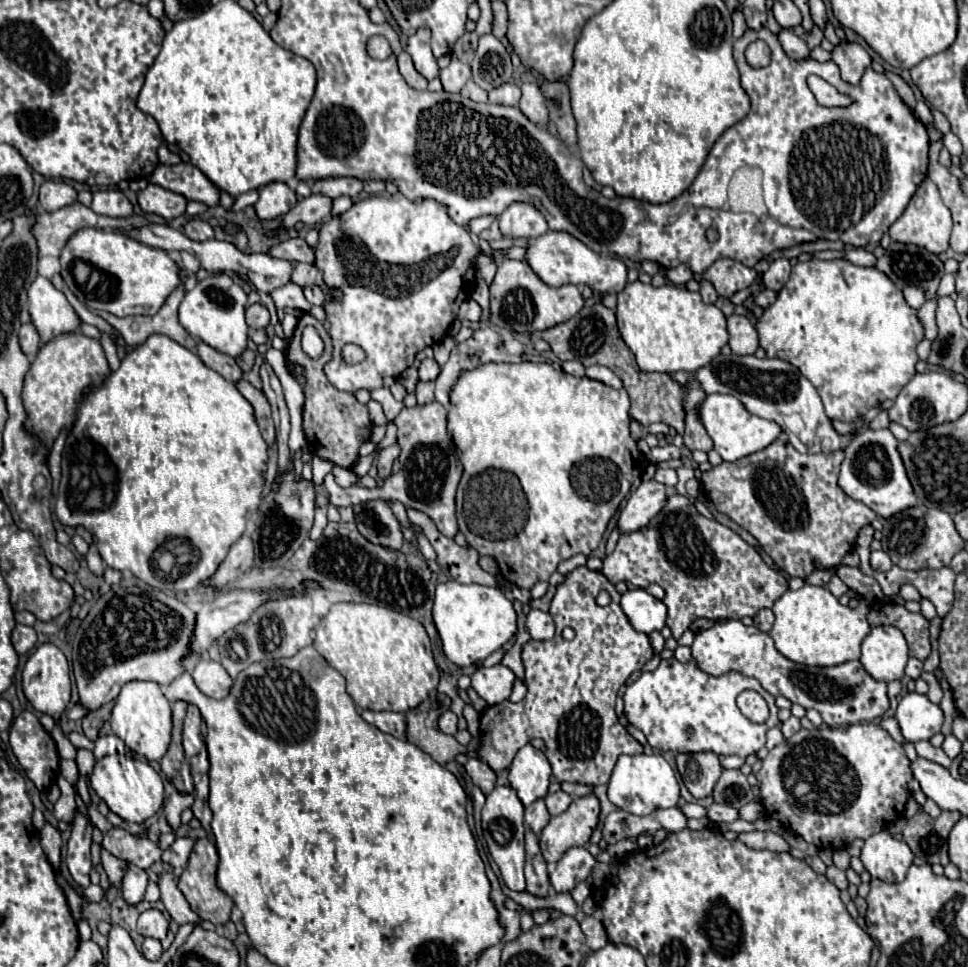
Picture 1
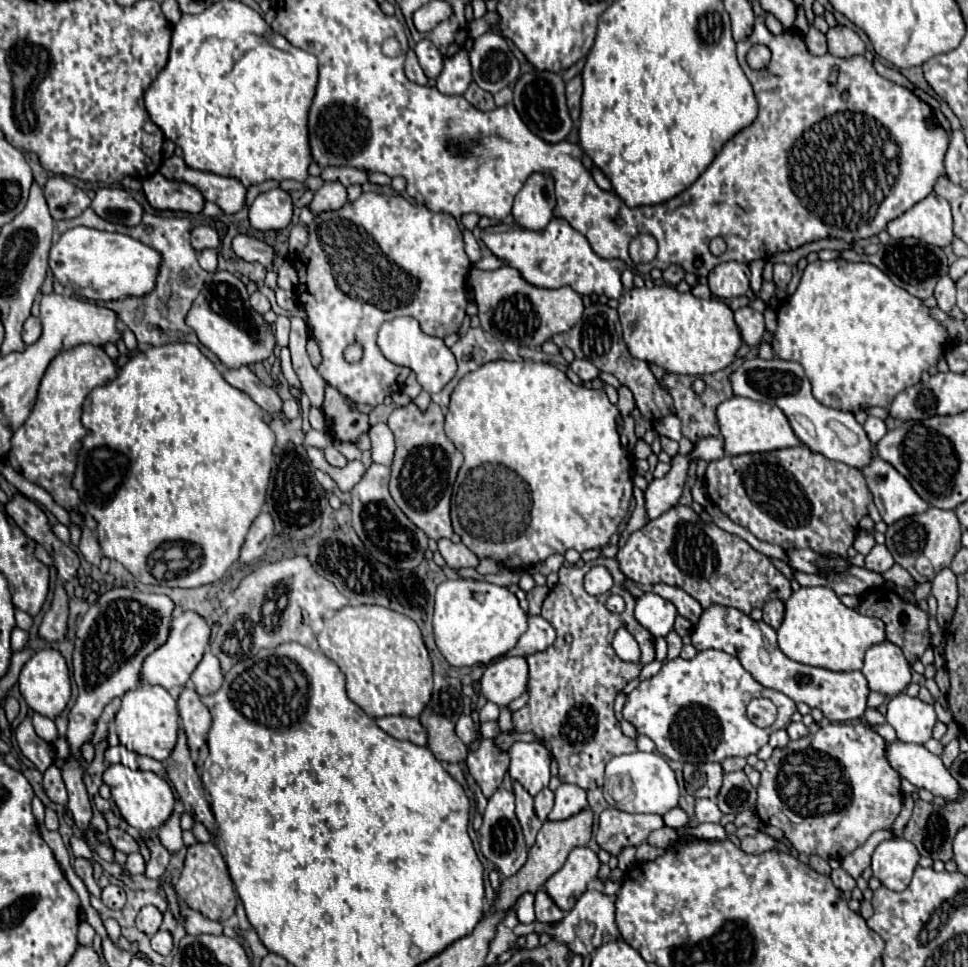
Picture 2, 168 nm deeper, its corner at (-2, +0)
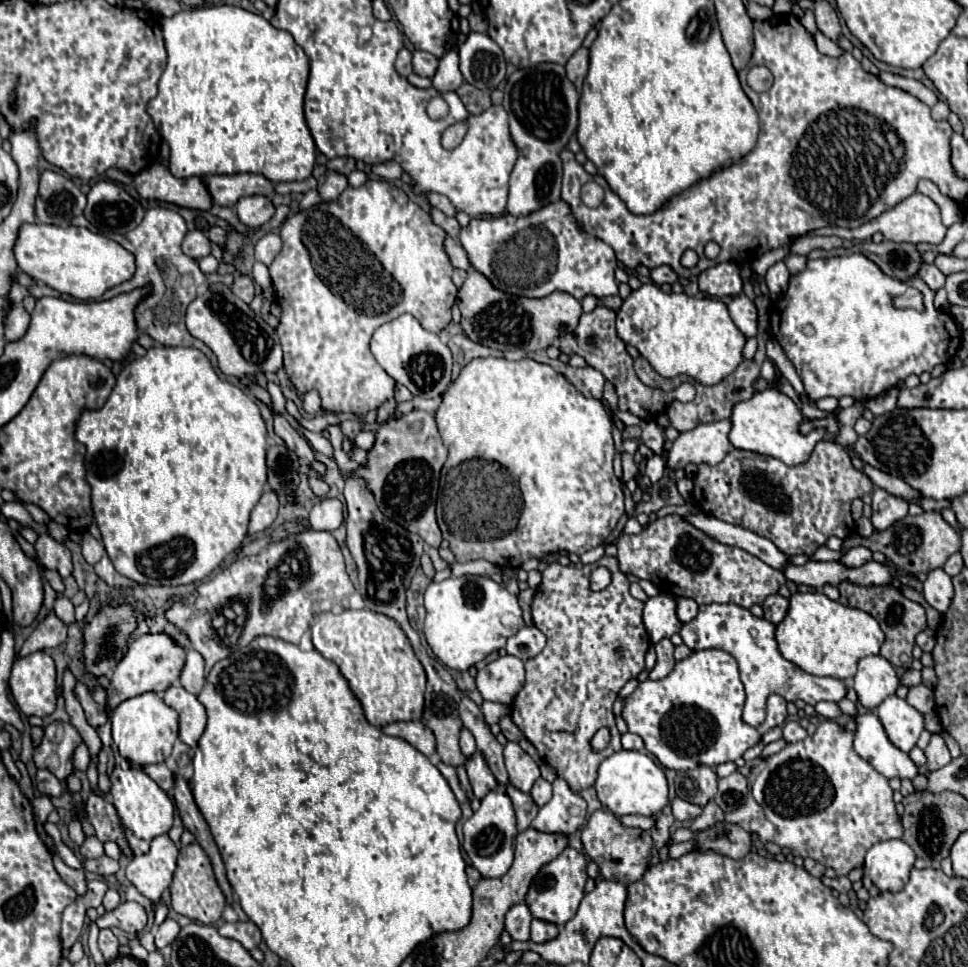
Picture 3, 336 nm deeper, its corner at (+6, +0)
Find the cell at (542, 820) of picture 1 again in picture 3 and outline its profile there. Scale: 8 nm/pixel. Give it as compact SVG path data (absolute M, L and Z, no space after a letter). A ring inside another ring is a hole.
M545 779L535 781L535 785L531 789L531 797L537 807L543 807L551 799L551 783L547 783Z

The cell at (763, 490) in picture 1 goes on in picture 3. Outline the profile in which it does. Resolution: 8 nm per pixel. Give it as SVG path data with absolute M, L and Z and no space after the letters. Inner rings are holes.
M819 441L811 451L809 459L805 463L799 463L797 467L789 467L775 457L731 449L719 465L701 463L693 483L693 501L699 505L701 511L771 539L787 555L813 555L821 545L825 545L831 535L837 535L841 539L849 537L853 533L849 519L851 501L869 495L873 489L871 479L859 469L855 469L847 451L833 441Z

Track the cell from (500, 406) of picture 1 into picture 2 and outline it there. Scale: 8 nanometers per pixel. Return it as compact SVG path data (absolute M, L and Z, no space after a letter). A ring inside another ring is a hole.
M509 355L509 359L497 359L489 361L485 365L481 365L479 369L467 373L459 385L455 387L455 391L451 393L451 403L449 403L449 411L445 415L445 433L447 437L453 441L453 445L463 453L465 461L459 469L455 487L453 487L453 511L451 511L451 521L453 521L453 531L461 537L461 541L479 557L491 557L495 559L499 565L513 569L529 569L537 563L541 563L543 559L547 559L553 553L565 553L567 549L575 549L579 553L587 551L587 549L601 549L609 543L609 537L617 531L619 523L625 519L625 515L629 513L629 503L633 497L633 465L629 459L629 453L625 449L621 449L621 441L619 441L619 433L617 433L617 425L615 425L615 417L617 413L621 413L623 417L629 415L635 409L635 401L633 395L627 387L619 389L619 403L611 405L605 391L603 389L587 389L581 385L575 385L567 379L567 375L557 369L555 365L549 362L526 361L520 355ZM483 463L489 463L489 471L471 471Z

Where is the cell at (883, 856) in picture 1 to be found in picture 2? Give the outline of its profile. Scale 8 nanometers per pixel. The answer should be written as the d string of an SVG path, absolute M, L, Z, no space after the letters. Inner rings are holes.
M899 837L883 841L873 853L873 875L891 891L903 891L919 863L919 851L911 841Z

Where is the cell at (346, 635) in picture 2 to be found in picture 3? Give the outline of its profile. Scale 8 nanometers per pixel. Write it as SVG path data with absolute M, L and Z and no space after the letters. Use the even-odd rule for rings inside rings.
M345 609L343 613L321 613L311 625L311 633L315 649L339 667L371 725L421 719L425 669L397 621L369 609Z

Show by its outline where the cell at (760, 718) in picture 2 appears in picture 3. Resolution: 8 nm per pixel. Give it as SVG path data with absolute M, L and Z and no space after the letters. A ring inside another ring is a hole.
M711 603L699 607L699 613L693 621L685 623L679 631L683 643L689 649L721 649L733 655L739 663L741 681L745 685L747 701L743 707L743 721L757 727L757 723L765 721L765 701L771 693L785 697L787 701L805 701L809 705L817 705L819 701L839 703L847 695L847 683L835 677L815 677L783 659L775 643L775 625L767 619L759 619L751 615L749 609L739 607L735 603Z

